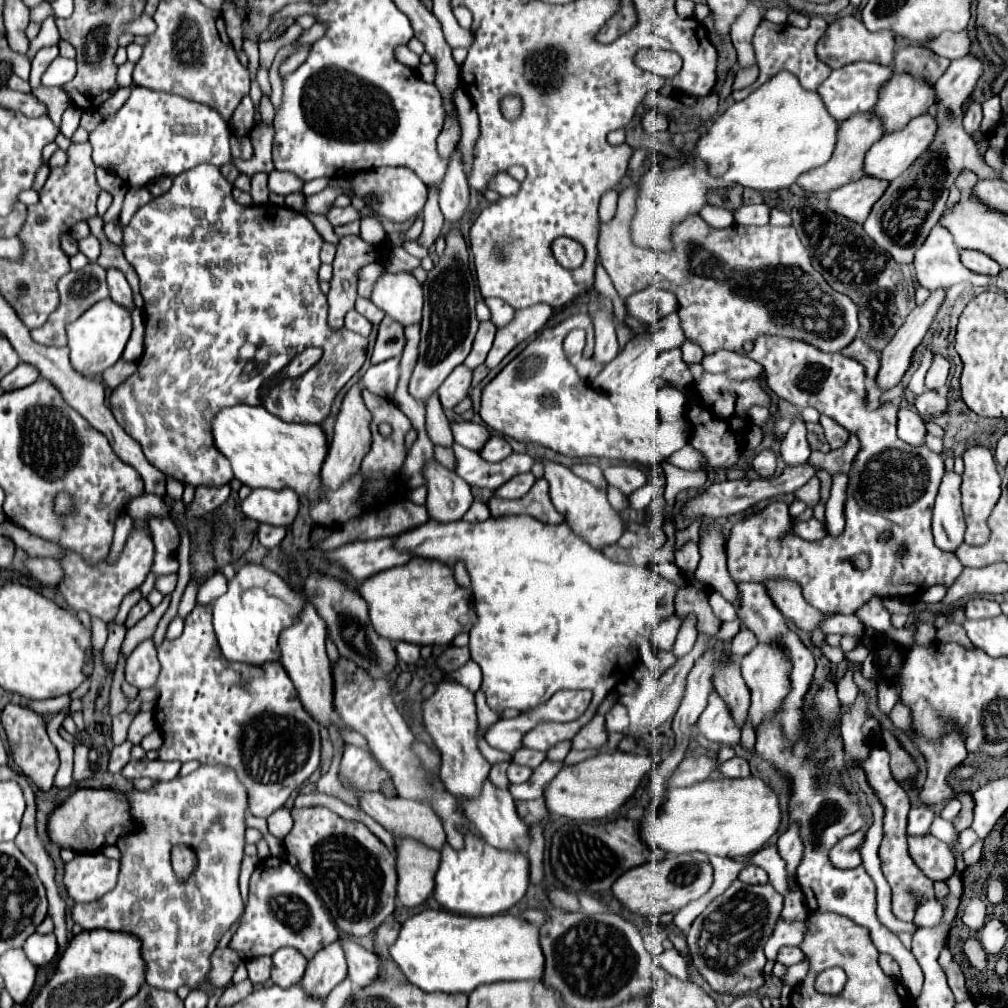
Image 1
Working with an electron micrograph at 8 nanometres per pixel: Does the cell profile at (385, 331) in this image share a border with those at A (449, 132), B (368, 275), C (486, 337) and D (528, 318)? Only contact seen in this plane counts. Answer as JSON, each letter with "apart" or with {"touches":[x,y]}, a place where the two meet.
{"A":"apart","B":"apart","C":"apart","D":"apart"}

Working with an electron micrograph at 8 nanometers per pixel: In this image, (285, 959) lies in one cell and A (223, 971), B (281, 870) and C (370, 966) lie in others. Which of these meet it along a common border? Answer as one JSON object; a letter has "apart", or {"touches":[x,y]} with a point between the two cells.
{"A":"apart","B":{"touches":[292,947]},"C":"apart"}

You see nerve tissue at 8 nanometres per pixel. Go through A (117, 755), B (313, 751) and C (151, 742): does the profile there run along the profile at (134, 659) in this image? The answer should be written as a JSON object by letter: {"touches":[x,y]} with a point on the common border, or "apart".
{"A":"apart","B":{"touches":[159,666]},"C":"apart"}

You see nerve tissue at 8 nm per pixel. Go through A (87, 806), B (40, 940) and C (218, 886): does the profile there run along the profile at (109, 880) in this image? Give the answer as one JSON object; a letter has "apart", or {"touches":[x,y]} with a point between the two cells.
{"A":{"touches":[88,852]},"B":"apart","C":{"touches":[107,891]}}

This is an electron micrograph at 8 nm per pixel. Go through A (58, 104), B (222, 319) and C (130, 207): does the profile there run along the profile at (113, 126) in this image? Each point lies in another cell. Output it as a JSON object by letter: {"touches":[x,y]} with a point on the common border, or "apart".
{"A":"apart","B":{"touches":[197,165]},"C":{"touches":[137,187]}}

